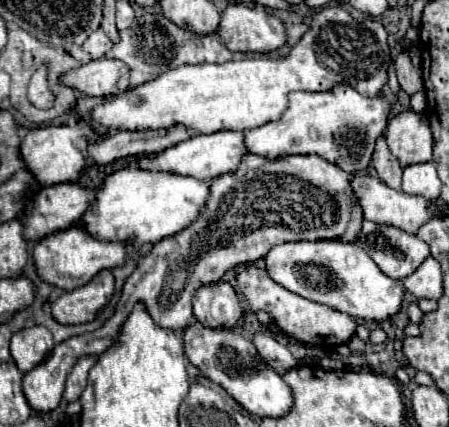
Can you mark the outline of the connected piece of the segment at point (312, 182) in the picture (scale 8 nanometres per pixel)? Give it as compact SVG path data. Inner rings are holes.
M246 155L238 167L236 173L226 173L220 175L212 181L210 185L210 197L206 207L200 211L198 219L176 233L174 237L162 239L154 245L154 249L144 255L138 261L138 267L134 273L126 279L122 297L118 301L118 309L114 315L104 323L94 333L84 333L78 337L70 337L62 343L58 343L52 349L52 355L42 363L36 365L32 371L24 375L24 395L34 411L52 411L60 405L62 393L64 393L64 383L74 367L74 363L82 355L102 355L118 337L120 337L120 327L128 319L130 311L134 309L136 303L142 303L150 317L156 321L158 327L170 329L170 331L184 331L190 323L194 323L192 315L192 295L208 283L216 283L222 279L222 275L240 265L240 263L254 263L256 259L266 257L266 253L286 241L320 241L320 239L340 239L340 241L356 241L358 233L362 229L362 207L358 205L358 199L354 197L354 191L350 187L350 173L340 169L334 163L328 163L326 159L318 155L286 155L278 159L266 159L258 155Z

